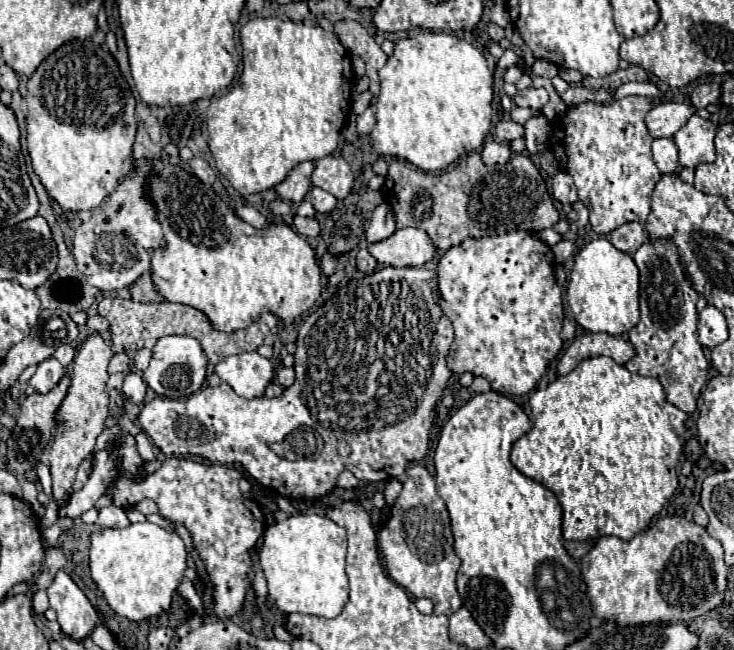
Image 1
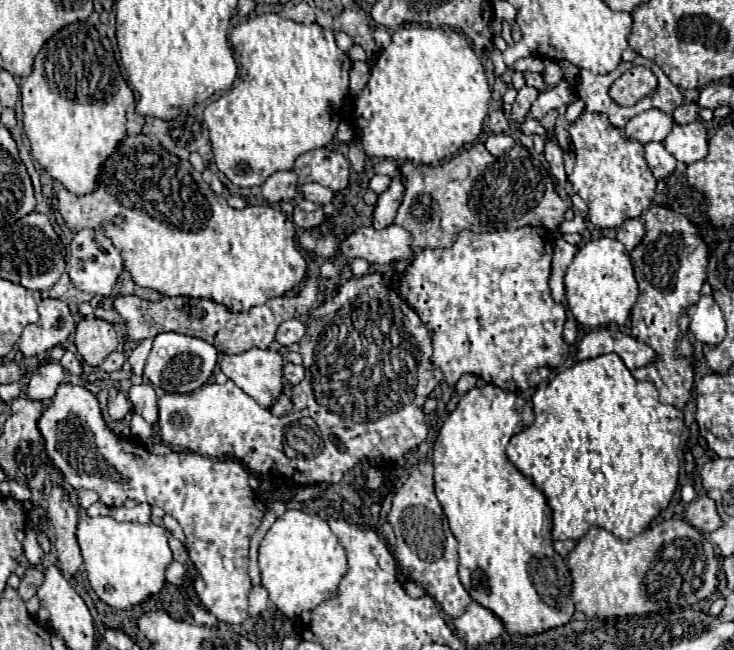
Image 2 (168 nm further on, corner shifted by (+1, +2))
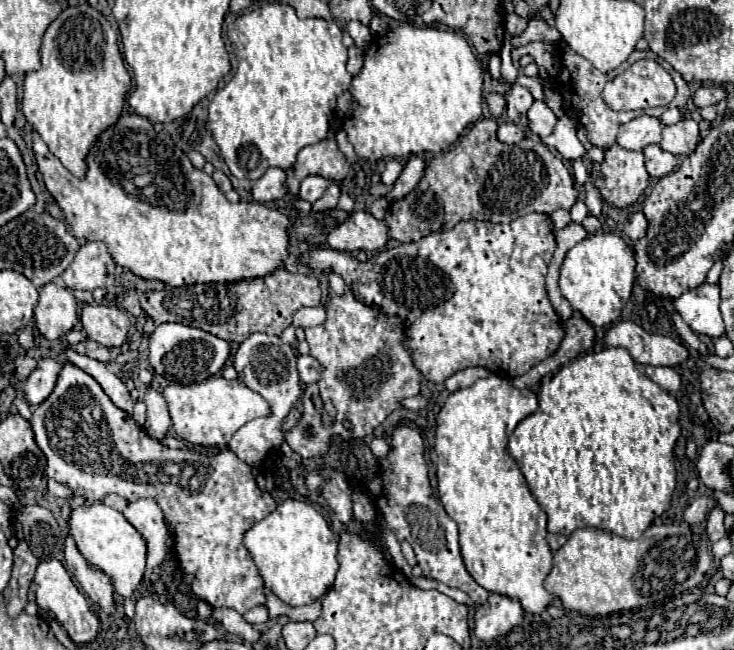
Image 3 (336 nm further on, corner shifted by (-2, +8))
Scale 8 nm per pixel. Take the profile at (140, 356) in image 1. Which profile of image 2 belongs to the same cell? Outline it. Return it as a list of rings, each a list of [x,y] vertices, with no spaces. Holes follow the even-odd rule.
[[[142,340],[134,350],[132,354],[128,356],[128,362],[132,366],[132,372],[138,376],[142,376],[142,370],[144,370],[146,360],[152,348],[152,340]]]

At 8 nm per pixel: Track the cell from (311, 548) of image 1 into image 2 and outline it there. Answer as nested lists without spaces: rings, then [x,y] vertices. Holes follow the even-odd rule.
[[[288,510],[274,522],[260,542],[258,562],[264,576],[262,586],[286,618],[292,618],[292,614],[300,616],[304,610],[312,610],[336,596],[336,588],[348,572],[346,552],[328,522],[302,510]]]

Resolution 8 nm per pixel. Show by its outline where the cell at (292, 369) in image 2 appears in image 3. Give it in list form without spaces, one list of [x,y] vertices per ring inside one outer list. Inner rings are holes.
[[[299,356],[297,370],[305,384],[315,384],[321,378],[321,364],[313,356]]]

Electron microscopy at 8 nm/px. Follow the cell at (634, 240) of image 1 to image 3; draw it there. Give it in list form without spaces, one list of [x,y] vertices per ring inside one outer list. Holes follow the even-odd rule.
[[[631,212],[631,214],[627,216],[625,224],[623,224],[623,230],[625,230],[625,234],[627,234],[633,242],[637,242],[639,238],[643,238],[645,232],[647,232],[647,218],[645,218],[645,214],[643,214],[643,212]]]

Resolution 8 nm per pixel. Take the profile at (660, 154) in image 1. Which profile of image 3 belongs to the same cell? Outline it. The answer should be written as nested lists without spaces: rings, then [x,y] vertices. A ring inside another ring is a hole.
[[[657,144],[647,146],[643,150],[643,154],[645,154],[645,168],[647,168],[647,172],[649,172],[651,178],[663,178],[671,170],[675,170],[675,166],[677,166],[675,156],[663,152]]]

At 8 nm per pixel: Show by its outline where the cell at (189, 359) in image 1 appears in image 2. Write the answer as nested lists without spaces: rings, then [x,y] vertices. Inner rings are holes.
[[[164,332],[154,338],[152,352],[146,360],[144,376],[154,386],[160,386],[166,392],[178,392],[178,394],[192,392],[192,390],[200,388],[204,382],[208,382],[208,378],[212,376],[216,358],[218,358],[218,352],[212,344],[208,344],[200,338],[192,338],[192,336],[184,336],[184,334],[176,334],[176,332]]]

